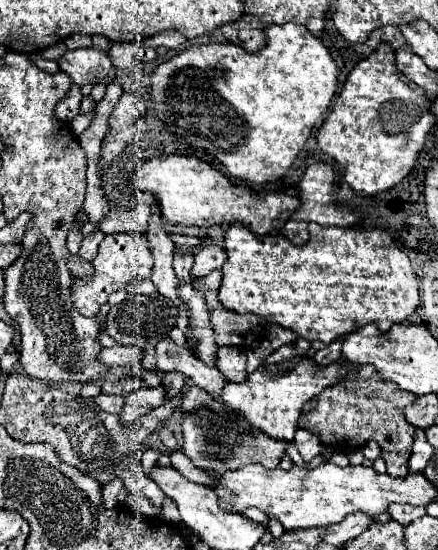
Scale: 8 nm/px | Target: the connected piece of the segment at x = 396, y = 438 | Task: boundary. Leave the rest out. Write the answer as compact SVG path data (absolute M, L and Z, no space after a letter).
M347 365L347 377L337 385L325 387L319 395L317 407L309 413L301 413L299 427L311 429L331 453L359 451L367 441L377 441L383 449L387 473L393 477L407 477L407 461L411 445L415 441L417 427L405 419L403 409L417 399L415 393L403 391L393 383L377 379L373 365Z

